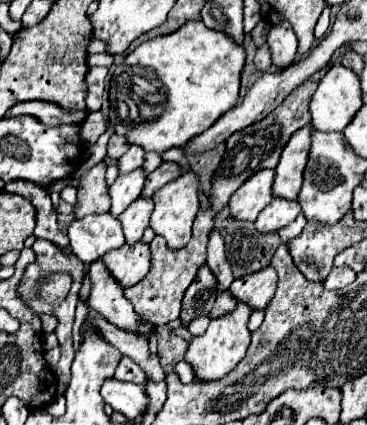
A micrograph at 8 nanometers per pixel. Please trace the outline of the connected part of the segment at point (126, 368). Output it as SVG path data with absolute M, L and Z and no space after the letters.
M123 355L119 365L117 365L117 369L115 369L115 373L113 373L113 379L115 381L131 381L131 383L139 383L139 385L145 387L145 379L147 377L145 377L143 369L133 359Z

